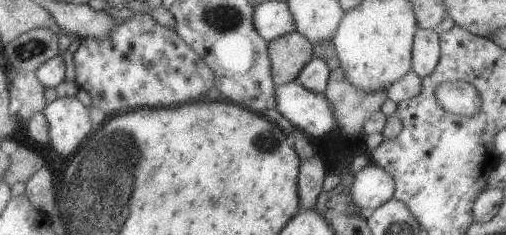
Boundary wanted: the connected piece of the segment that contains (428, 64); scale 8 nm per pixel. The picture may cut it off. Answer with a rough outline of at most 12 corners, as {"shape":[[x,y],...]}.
{"shape":[[418,28],[412,71],[425,78],[440,61],[437,30]]}

